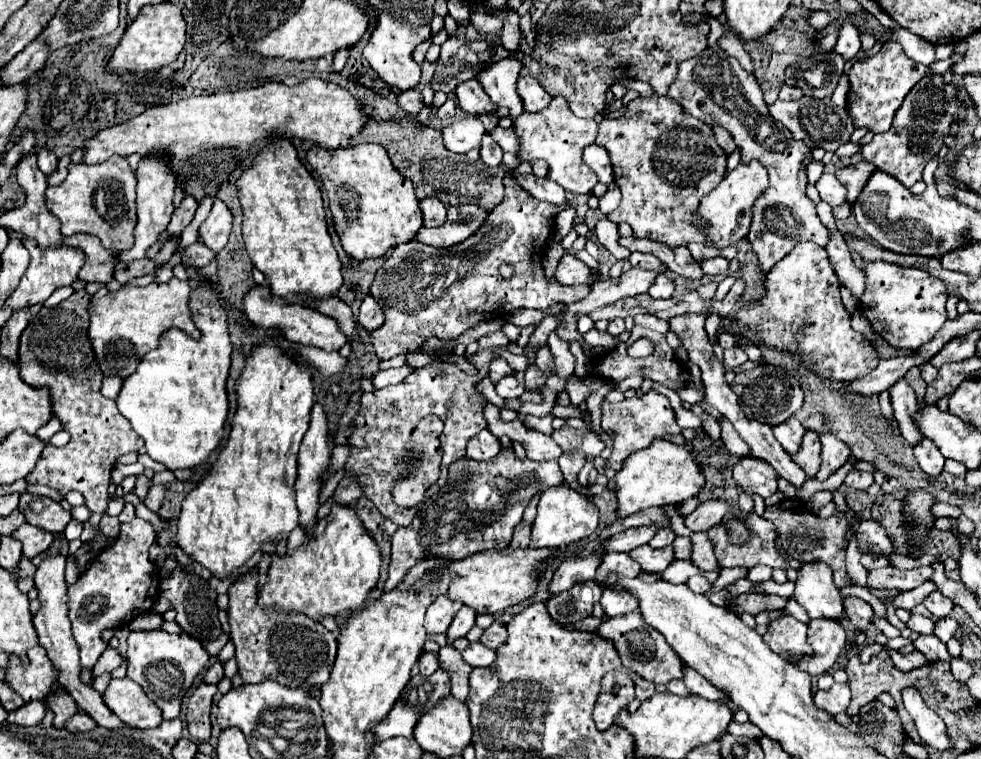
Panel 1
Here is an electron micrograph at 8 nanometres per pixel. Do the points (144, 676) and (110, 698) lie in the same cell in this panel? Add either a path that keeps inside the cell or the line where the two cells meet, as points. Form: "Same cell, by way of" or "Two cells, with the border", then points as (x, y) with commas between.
Two cells, with the border (126, 677), (130, 678), (131, 680), (134, 680), (142, 688), (142, 691), (145, 691), (145, 694), (162, 710), (162, 715), (164, 719)

